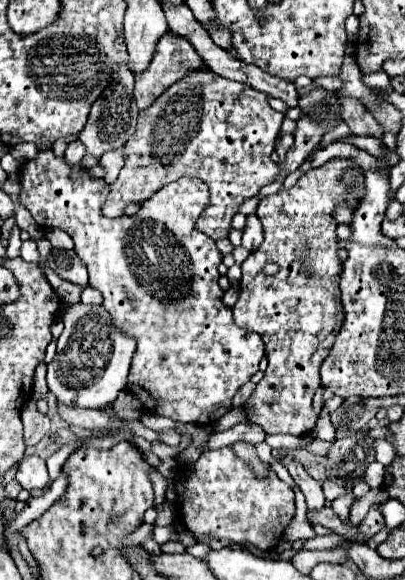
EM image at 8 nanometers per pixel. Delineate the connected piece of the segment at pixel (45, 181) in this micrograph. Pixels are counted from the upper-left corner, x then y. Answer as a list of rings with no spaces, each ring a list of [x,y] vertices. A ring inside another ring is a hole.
[[[40,151],[34,161],[28,161],[22,167],[20,183],[20,203],[40,227],[60,227],[74,239],[74,251],[88,267],[90,287],[102,293],[102,305],[110,313],[114,327],[136,339],[126,391],[142,403],[146,413],[170,417],[180,423],[212,425],[226,415],[232,409],[234,393],[258,371],[258,363],[264,357],[264,343],[258,333],[234,325],[232,309],[222,305],[224,291],[218,285],[222,253],[214,239],[194,229],[196,219],[208,203],[208,187],[200,179],[182,177],[146,199],[136,215],[106,219],[100,207],[106,199],[108,185],[102,179],[90,179],[80,165],[68,165],[62,157],[54,157],[52,151]]]

